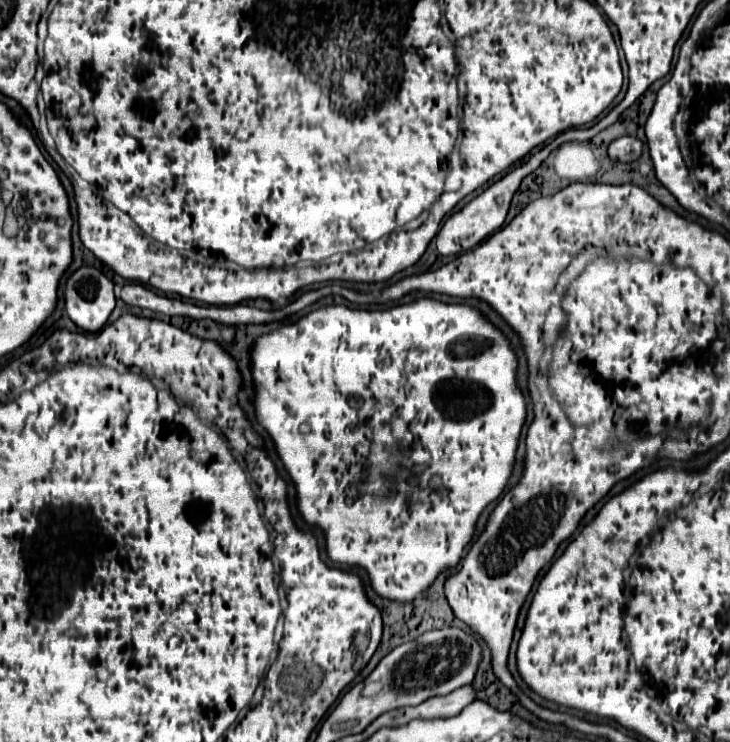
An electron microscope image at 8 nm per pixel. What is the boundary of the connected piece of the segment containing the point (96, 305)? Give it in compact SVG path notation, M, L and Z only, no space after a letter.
M80 267L66 281L64 301L66 301L66 313L76 323L76 327L80 327L80 329L84 329L88 333L96 333L106 325L110 313L116 307L114 283L96 267Z

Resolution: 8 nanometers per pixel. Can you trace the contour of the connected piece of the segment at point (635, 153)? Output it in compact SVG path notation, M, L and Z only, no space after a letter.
M620 137L608 145L608 157L614 161L636 161L642 153L642 143L636 137Z

